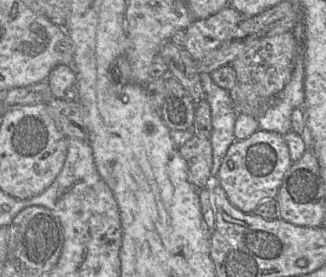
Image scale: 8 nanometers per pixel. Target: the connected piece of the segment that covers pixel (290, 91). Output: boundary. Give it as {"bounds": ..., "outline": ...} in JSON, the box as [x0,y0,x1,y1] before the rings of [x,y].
{"bounds":[257,54,304,136],"outline":[[[301,54],[295,60],[295,67],[284,89],[270,101],[270,106],[257,121],[260,129],[273,131],[281,136],[292,131],[292,111],[304,102],[304,64]]]}

